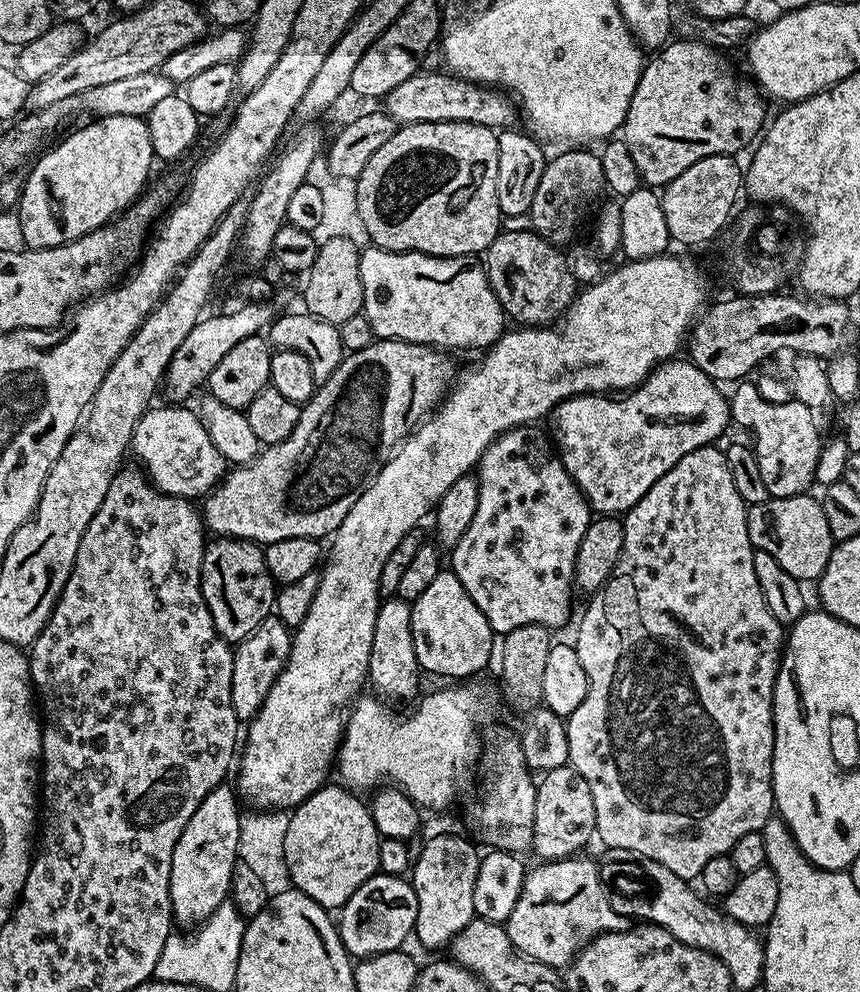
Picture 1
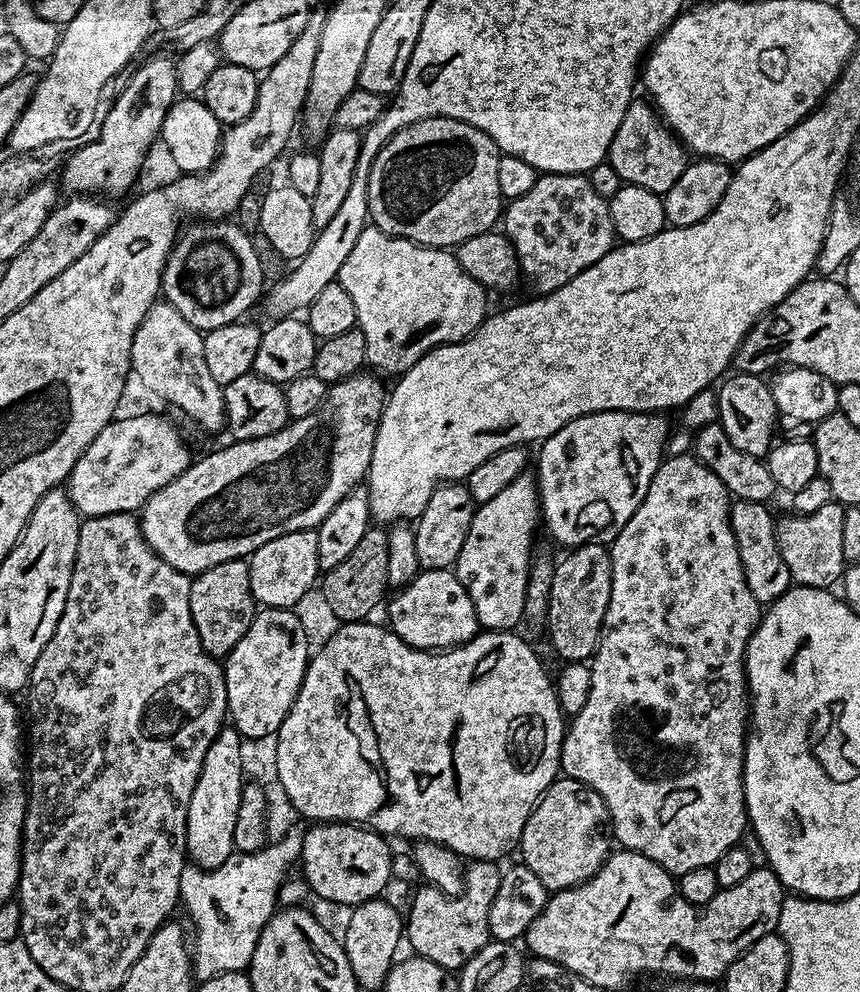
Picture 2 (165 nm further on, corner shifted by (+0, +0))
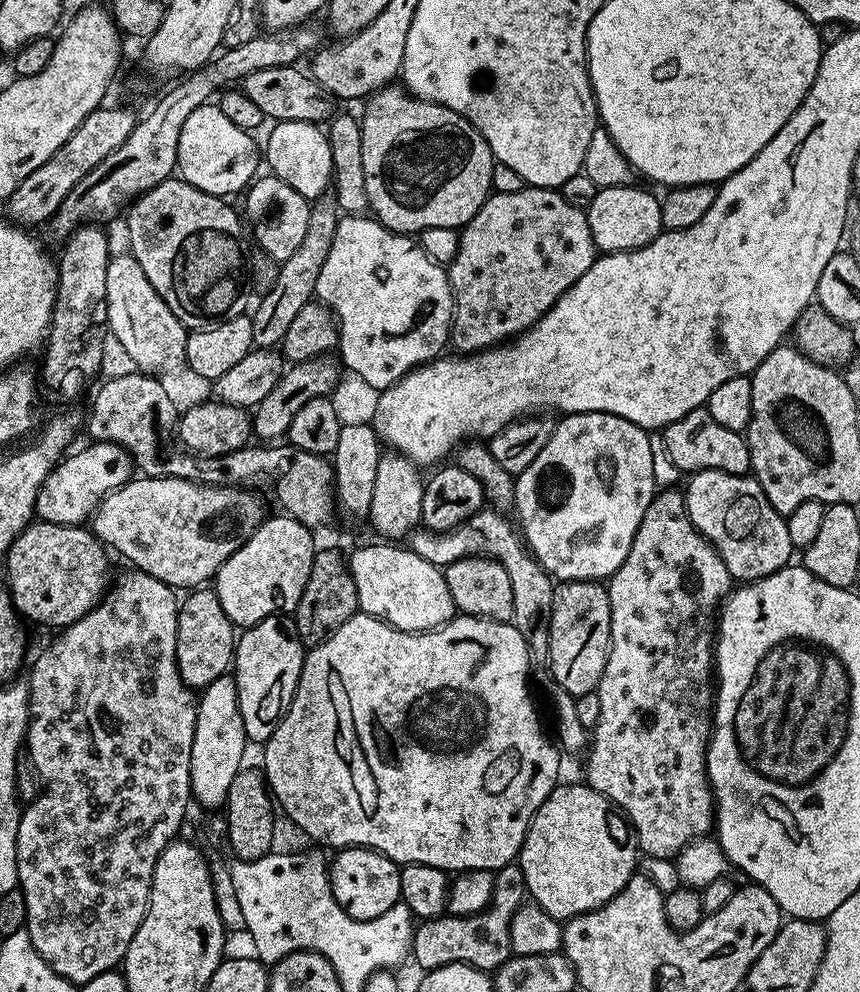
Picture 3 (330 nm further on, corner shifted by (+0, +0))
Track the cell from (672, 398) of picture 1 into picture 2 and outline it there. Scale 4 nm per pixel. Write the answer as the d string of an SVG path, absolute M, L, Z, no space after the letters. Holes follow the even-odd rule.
M591 412L566 422L562 430L539 445L538 491L542 520L548 523L553 538L565 544L565 549L581 548L584 544L611 545L622 526L630 522L666 456L670 427L664 419L654 412Z

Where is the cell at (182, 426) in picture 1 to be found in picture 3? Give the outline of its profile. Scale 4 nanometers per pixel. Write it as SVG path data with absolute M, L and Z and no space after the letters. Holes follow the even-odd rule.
M97 440L81 452L65 455L42 482L35 515L46 523L83 525L108 493L121 488L134 476L132 457L120 444Z

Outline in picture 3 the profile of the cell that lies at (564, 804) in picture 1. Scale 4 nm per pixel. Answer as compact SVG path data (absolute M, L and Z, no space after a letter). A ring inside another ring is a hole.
M586 782L564 783L557 783L542 806L532 815L518 857L531 903L542 906L550 918L561 922L573 920L575 916L587 912L597 912L602 905L610 902L610 898L617 896L626 882L630 882L630 878L638 872L638 845L624 813L613 810L610 801Z

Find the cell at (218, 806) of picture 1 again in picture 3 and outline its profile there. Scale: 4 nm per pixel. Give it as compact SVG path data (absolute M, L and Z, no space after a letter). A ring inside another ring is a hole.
M235 675L214 678L214 682L199 693L196 706L194 746L190 750L190 782L195 803L214 808L210 810L219 809L225 803L230 782L245 763L244 747L248 742L246 726L242 726L242 710L238 706Z

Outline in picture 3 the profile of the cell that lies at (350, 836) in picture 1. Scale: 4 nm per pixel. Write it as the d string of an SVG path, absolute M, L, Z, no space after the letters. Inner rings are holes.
M342 848L331 857L328 864L328 881L332 884L332 893L350 914L350 918L355 920L373 920L390 906L401 903L400 899L400 869L401 865L391 860L388 856L383 856L380 852L375 852L373 848Z

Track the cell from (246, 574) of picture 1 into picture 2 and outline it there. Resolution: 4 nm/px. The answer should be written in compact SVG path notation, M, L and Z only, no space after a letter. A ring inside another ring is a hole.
M247 559L222 562L200 573L190 586L190 614L202 638L206 654L226 658L238 646L242 634L250 630L250 622L256 617L258 605L250 590L250 570Z

